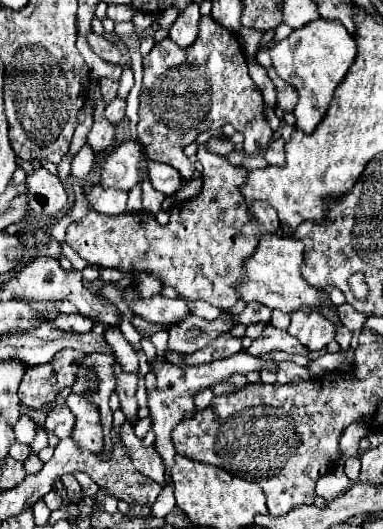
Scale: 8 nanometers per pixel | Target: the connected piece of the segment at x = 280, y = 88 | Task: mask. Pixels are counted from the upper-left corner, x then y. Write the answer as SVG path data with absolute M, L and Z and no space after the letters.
M273 67L267 69L267 75L271 77L271 81L273 81L275 87L277 87L277 105L279 105L283 111L293 111L295 105L297 105L297 99L299 99L297 89L295 89L293 85L289 85L287 81L283 81Z

